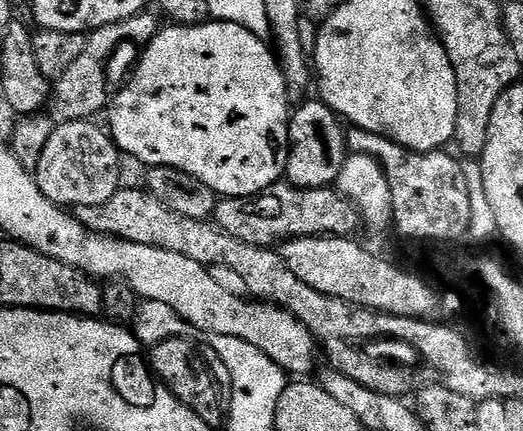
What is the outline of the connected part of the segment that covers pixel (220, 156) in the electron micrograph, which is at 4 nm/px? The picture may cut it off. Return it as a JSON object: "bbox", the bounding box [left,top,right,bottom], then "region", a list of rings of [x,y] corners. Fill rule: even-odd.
{"bbox":[107,20,291,198],"region":[[[208,20],[203,25],[173,25],[169,29],[162,28],[144,46],[141,62],[133,73],[133,78],[122,87],[116,90],[111,104],[107,109],[109,117],[108,132],[126,158],[134,157],[142,161],[145,167],[171,167],[179,171],[187,171],[187,175],[195,175],[211,191],[215,191],[222,198],[227,197],[250,197],[261,193],[267,187],[278,184],[285,172],[285,164],[289,158],[289,118],[291,116],[291,98],[289,88],[285,82],[285,76],[281,70],[281,64],[277,62],[277,54],[262,38],[251,35],[243,27],[226,21]]]}

